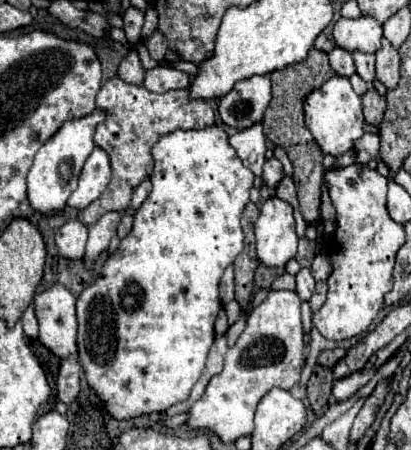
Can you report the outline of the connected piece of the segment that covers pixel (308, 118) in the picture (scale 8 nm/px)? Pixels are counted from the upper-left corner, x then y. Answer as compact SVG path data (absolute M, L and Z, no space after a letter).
M335 75L325 85L311 91L307 95L307 99L303 101L303 109L305 109L305 125L313 133L323 155L341 157L343 153L353 149L353 143L365 133L365 117L363 117L361 97L353 91L347 77Z

